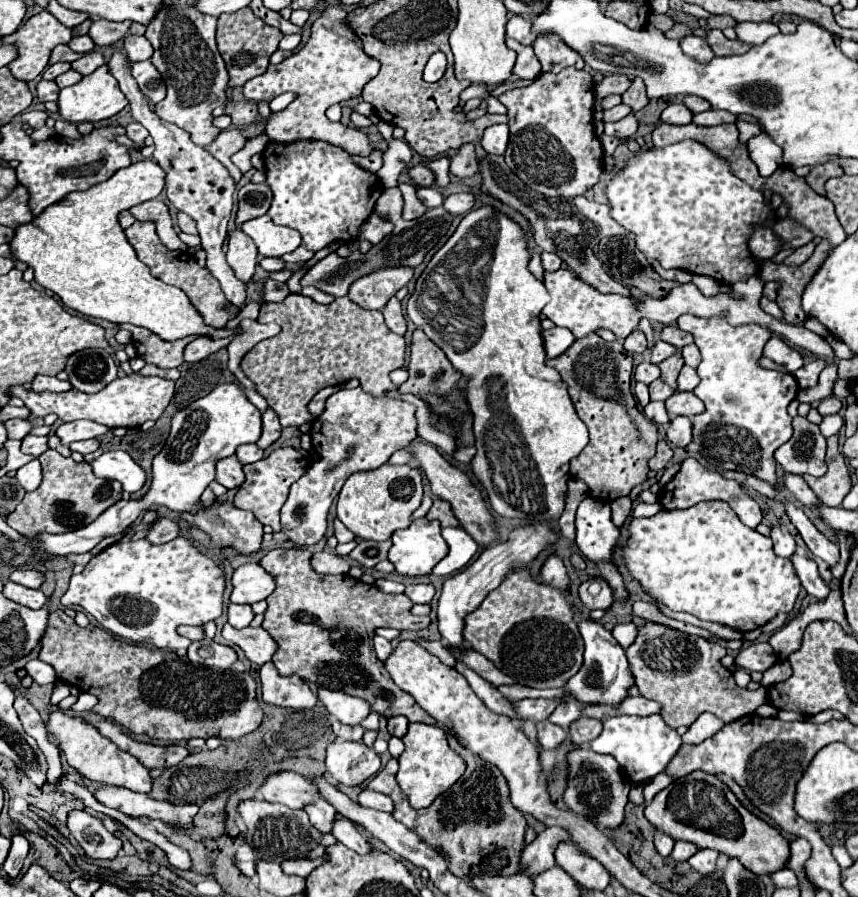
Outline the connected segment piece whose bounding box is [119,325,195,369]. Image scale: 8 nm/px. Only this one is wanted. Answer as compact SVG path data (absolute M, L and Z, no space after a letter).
M119 325L119 329L131 331L133 345L137 349L137 357L141 357L145 363L153 363L163 369L179 367L183 363L185 345L195 339L195 335L191 335L191 337L183 337L179 341L165 341L159 335L155 335L151 331L141 331L141 327L135 327L135 325Z

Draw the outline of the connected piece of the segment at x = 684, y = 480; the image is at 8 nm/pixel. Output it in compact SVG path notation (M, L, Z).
M685 459L681 463L681 469L677 471L677 475L661 489L659 493L659 503L665 507L665 509L687 509L695 503L701 503L701 501L711 501L711 499L721 499L721 501L727 501L731 505L731 509L737 513L737 517L741 519L743 525L755 529L759 523L761 523L761 509L757 505L757 501L753 501L745 491L743 487L737 483L737 481L729 481L729 479L723 479L717 471L707 471L703 465L699 465L695 459Z

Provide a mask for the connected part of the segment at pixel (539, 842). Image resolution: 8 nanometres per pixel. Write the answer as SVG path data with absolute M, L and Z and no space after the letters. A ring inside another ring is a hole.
M547 827L545 831L541 831L533 843L525 845L523 853L521 853L521 871L527 873L529 877L537 877L543 871L547 871L549 867L555 865L555 849L559 841L571 839L569 833L561 827Z

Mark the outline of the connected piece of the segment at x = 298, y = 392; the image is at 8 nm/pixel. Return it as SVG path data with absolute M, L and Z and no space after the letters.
M287 295L279 303L263 301L257 321L277 323L281 325L281 333L259 341L249 353L245 353L241 359L241 371L257 385L257 393L267 399L269 407L279 415L283 427L299 427L311 421L313 417L307 411L311 397L327 385L345 385L355 377L359 379L363 391L375 397L399 398L413 403L417 407L417 435L445 455L455 455L453 451L457 449L457 443L453 437L447 437L431 427L427 405L419 397L399 395L397 385L389 381L389 371L403 367L405 339L385 325L381 311L355 307L355 303L347 297L335 299L331 305L319 305L305 295Z

